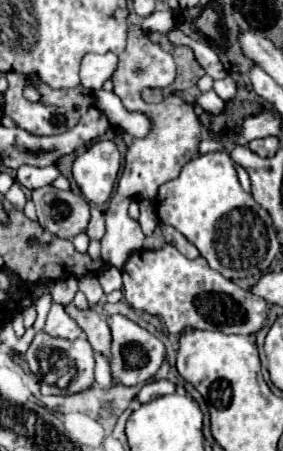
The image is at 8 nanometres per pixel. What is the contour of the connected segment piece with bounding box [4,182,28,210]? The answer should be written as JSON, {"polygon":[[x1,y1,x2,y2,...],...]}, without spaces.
{"polygon":[[14,182,12,188,10,188,4,196,6,196,6,200,8,200,14,208,18,208,18,210,24,210,24,206,26,206,26,202,28,202,26,192,22,190,22,186,20,186,18,182]]}

